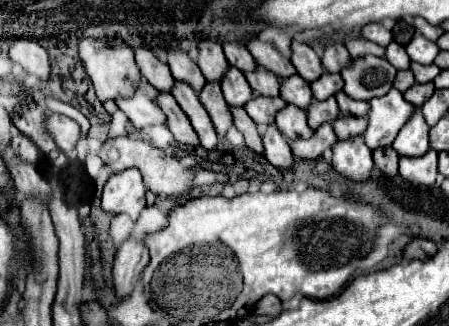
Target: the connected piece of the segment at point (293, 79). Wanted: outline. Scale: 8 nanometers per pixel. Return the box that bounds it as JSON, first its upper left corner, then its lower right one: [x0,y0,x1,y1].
[281,75,313,109]

